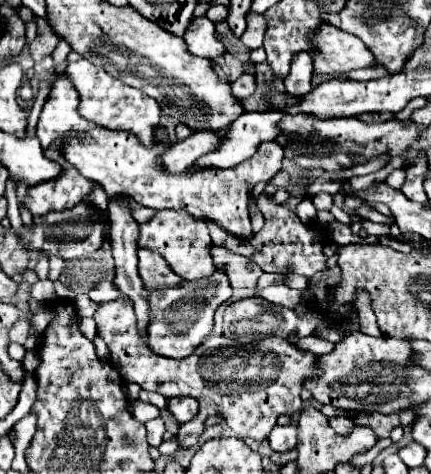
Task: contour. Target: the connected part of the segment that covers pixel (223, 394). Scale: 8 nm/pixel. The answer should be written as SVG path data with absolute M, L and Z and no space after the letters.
M128 297L102 303L94 319L98 323L98 335L110 347L112 365L126 381L138 383L146 391L158 391L160 395L188 395L200 403L196 417L180 425L176 435L178 449L192 449L198 445L198 439L204 433L204 421L214 413L224 415L228 427L240 439L266 439L276 425L276 417L300 413L302 381L316 375L316 357L296 349L294 343L288 343L282 337L268 337L244 345L228 337L208 337L192 355L184 359L160 357L142 341L136 329L132 299Z

